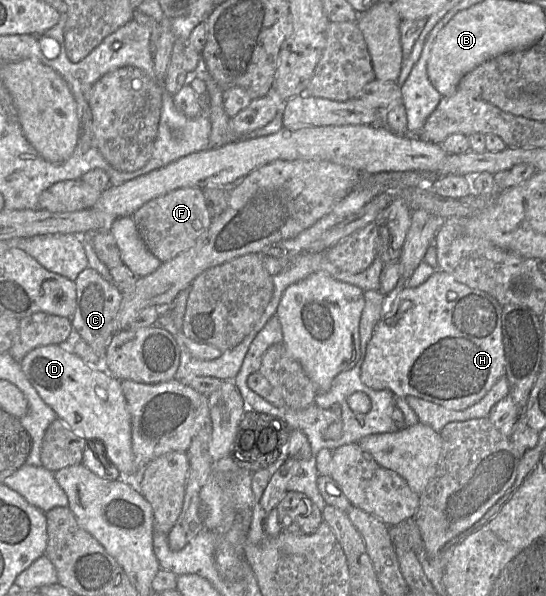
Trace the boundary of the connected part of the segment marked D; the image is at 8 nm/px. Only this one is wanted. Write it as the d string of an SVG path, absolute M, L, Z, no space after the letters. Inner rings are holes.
M47 345L33 349L20 366L43 401L72 431L87 441L100 441L106 456L120 472L120 479L140 492L141 472L135 472L132 451L131 417L121 381L107 371L94 369L65 345Z

